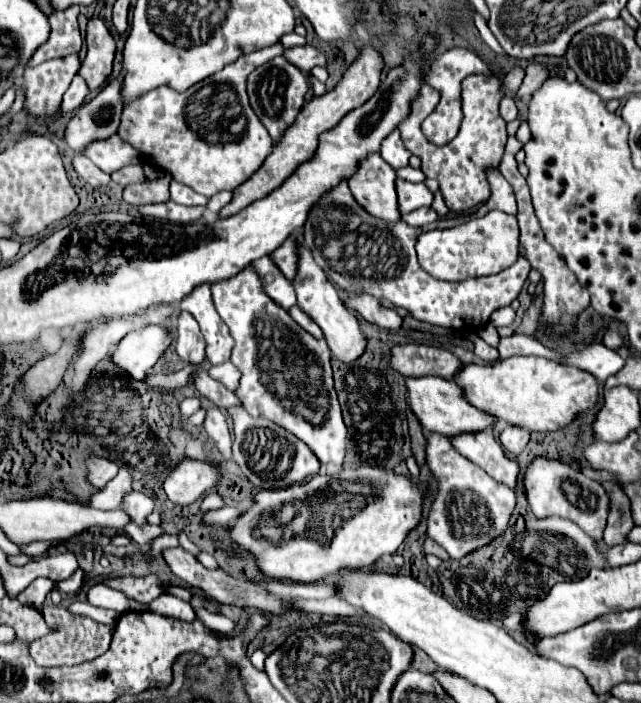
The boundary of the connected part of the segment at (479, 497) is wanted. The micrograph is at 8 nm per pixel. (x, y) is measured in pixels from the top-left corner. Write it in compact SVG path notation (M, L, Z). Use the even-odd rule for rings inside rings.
M427 434L425 438L427 466L437 480L437 496L427 516L427 534L441 544L451 558L463 558L505 532L515 506L515 494L509 486L495 482L481 466L463 458L445 436Z

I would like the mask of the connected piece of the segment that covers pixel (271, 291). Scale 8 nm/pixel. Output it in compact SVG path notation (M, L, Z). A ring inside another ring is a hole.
M271 256L259 258L259 262L253 262L257 268L257 274L261 276L265 292L285 310L289 310L295 304L295 290L291 286L291 280L283 278L283 272L271 262Z

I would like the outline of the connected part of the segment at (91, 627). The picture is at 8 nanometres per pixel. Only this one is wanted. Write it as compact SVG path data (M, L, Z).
M43 605L39 611L47 620L47 624L55 628L55 632L31 642L29 654L37 666L75 666L101 656L109 648L113 626L99 624L85 616L75 616L63 606Z

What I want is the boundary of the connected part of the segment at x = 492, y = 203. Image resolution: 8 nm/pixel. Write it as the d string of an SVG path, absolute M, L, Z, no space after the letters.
M487 168L487 180L491 186L491 198L487 204L477 208L475 216L483 216L489 210L503 210L507 214L515 214L517 212L515 194L511 190L511 184L503 178L503 174L499 174L499 168Z

